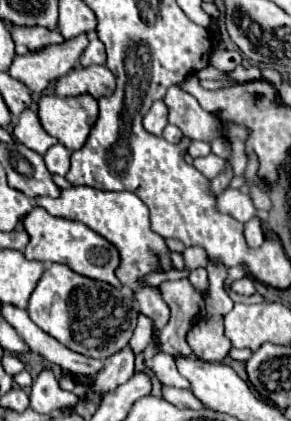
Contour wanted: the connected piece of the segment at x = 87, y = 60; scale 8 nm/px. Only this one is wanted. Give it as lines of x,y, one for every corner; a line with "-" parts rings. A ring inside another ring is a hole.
92,33
90,35
90,45
84,49
82,57
80,57
80,63
84,67
88,65
104,65
106,63
106,53
104,53
104,45
100,43
100,39

